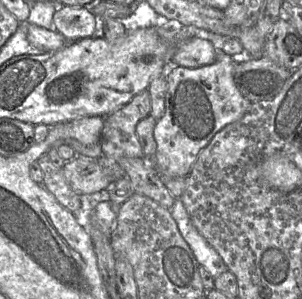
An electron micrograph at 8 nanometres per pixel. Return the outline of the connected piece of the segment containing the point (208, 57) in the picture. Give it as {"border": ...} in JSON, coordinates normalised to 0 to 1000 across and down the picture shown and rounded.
{"border":[[[632,124],[586,154],[566,207],[619,227],[652,227],[709,211],[715,187],[719,161],[702,140]]]}

